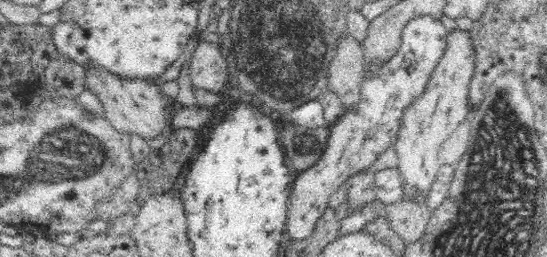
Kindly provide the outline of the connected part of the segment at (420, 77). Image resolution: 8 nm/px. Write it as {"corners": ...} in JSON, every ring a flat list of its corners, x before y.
{"corners":[[418,16,407,22,402,31,402,45,381,69,381,75,363,79,357,109,346,111,338,122,329,126,329,141,322,156,312,168,294,177,288,199,286,239,308,238,324,217,327,199,337,191,337,185,353,173,367,169,383,149,395,143,401,113,425,91,431,73,445,53,448,34,441,20,432,16]]}

